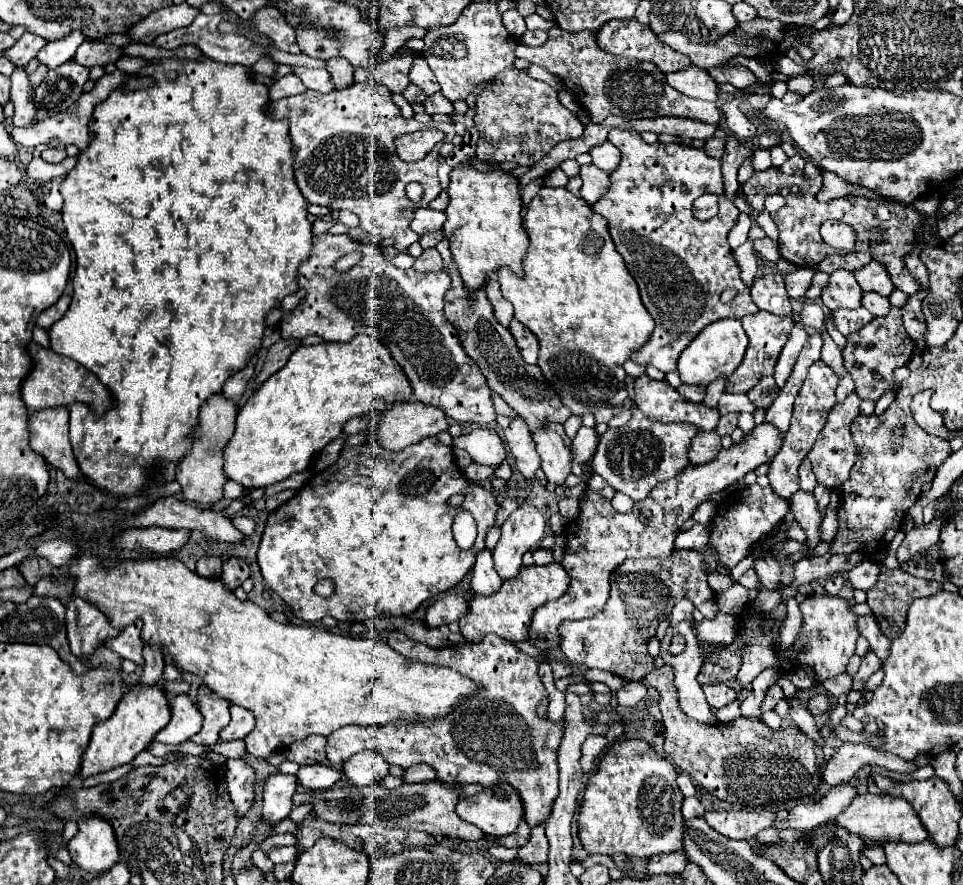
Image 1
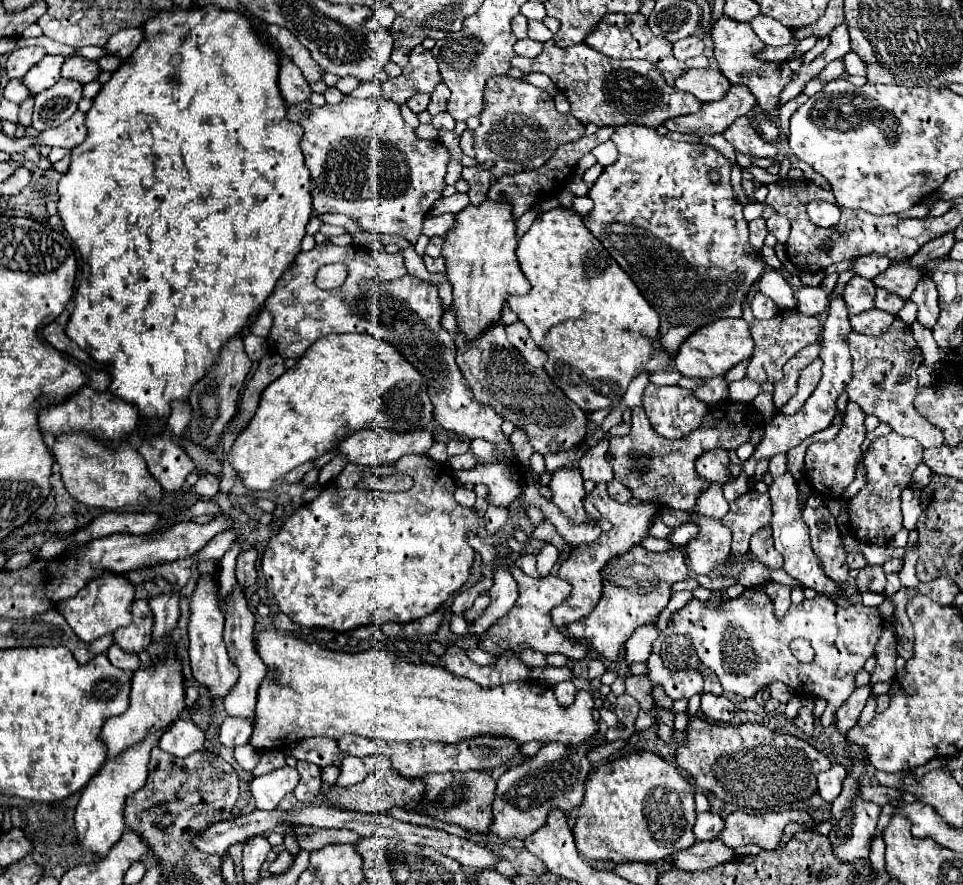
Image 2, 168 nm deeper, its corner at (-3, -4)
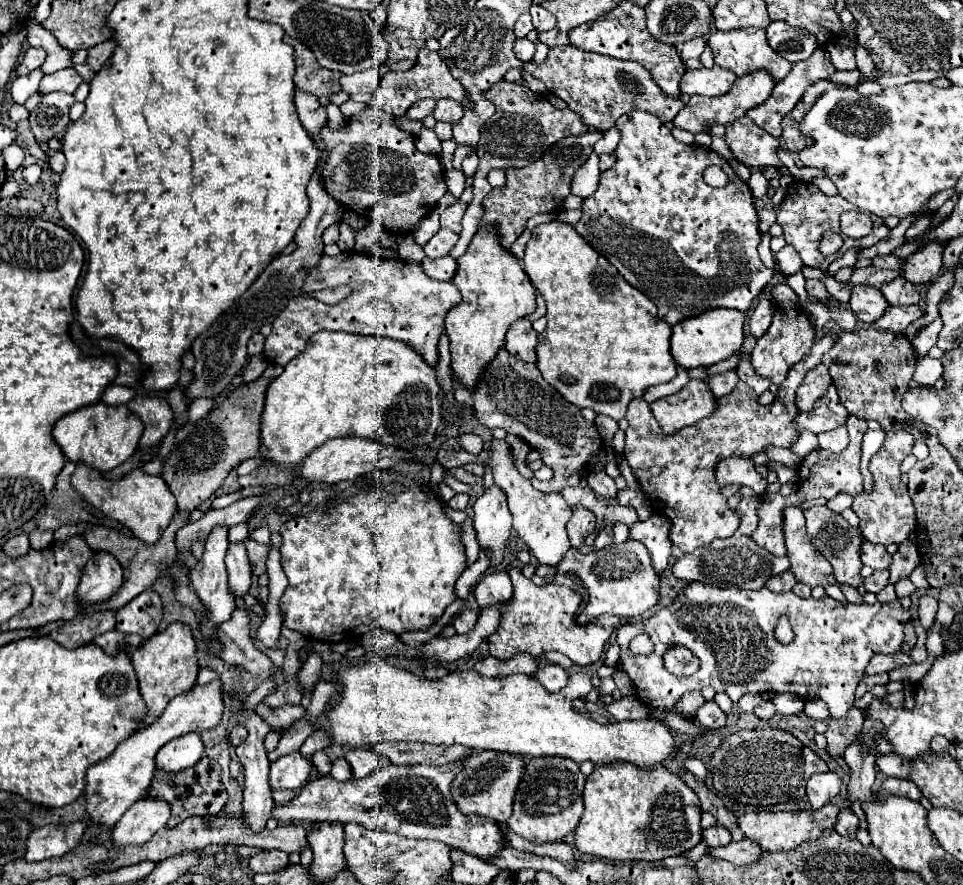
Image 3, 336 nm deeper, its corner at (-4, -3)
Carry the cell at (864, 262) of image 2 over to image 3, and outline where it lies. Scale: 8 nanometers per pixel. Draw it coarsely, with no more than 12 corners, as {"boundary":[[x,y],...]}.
{"boundary":[[876,256],[874,266],[884,270],[900,270],[902,258]]}

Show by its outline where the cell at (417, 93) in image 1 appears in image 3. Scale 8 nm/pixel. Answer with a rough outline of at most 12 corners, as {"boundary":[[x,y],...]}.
{"boundary":[[422,100],[406,112],[410,120],[432,114],[436,100]]}

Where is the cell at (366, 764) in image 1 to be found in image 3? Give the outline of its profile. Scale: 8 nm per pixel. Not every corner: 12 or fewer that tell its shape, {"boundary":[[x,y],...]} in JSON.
{"boundary":[[370,748],[348,750],[346,762],[354,778],[364,778],[384,766],[384,758]]}

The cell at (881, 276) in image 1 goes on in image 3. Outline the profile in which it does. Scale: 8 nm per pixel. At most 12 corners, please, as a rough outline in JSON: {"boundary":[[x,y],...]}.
{"boundary":[[928,242],[906,260],[906,280],[932,284],[946,242]]}

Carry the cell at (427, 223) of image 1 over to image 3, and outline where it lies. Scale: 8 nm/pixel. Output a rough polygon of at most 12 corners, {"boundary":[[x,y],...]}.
{"boundary":[[456,200],[440,214],[440,226],[462,230],[466,204]]}

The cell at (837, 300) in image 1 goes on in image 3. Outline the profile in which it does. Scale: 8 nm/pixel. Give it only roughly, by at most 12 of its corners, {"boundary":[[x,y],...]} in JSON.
{"boundary":[[854,286],[850,308],[860,322],[876,322],[888,302],[878,288]]}

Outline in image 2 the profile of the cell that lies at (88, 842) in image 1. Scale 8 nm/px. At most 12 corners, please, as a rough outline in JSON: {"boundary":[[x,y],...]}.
{"boundary":[[151,733],[85,785],[77,843],[107,855],[123,837],[125,797],[143,787]]}

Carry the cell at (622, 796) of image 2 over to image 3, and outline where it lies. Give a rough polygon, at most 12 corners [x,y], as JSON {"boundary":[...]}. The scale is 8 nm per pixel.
{"boundary":[[596,766],[574,844],[664,860],[702,838],[696,792],[664,768]]}

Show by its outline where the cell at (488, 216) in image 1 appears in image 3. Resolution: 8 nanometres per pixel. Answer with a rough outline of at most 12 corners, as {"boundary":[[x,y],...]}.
{"boundary":[[492,228],[460,256],[448,312],[454,376],[472,390],[534,286]]}

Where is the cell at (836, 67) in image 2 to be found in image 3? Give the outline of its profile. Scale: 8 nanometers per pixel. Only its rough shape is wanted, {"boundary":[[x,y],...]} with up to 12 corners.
{"boundary":[[826,44],[836,70],[856,68],[850,46]]}

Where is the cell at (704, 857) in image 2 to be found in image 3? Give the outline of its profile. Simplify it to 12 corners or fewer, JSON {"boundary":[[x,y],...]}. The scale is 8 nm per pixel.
{"boundary":[[744,838],[708,854],[732,864],[754,864],[764,850]]}

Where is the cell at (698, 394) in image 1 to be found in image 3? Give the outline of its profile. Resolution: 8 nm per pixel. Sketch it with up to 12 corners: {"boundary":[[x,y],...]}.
{"boundary":[[736,370],[710,376],[716,398],[726,396],[738,384]]}

